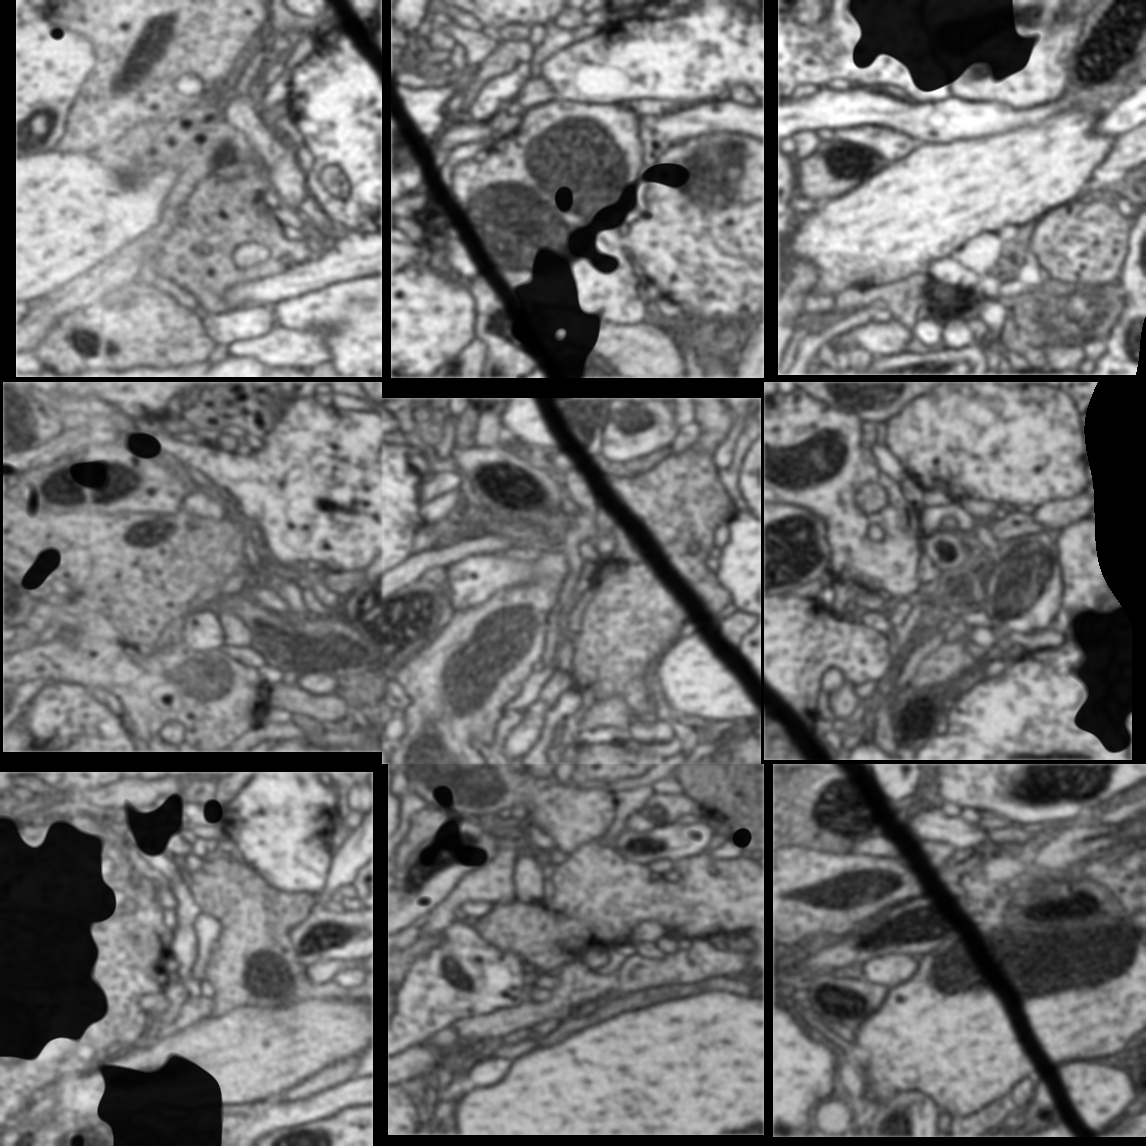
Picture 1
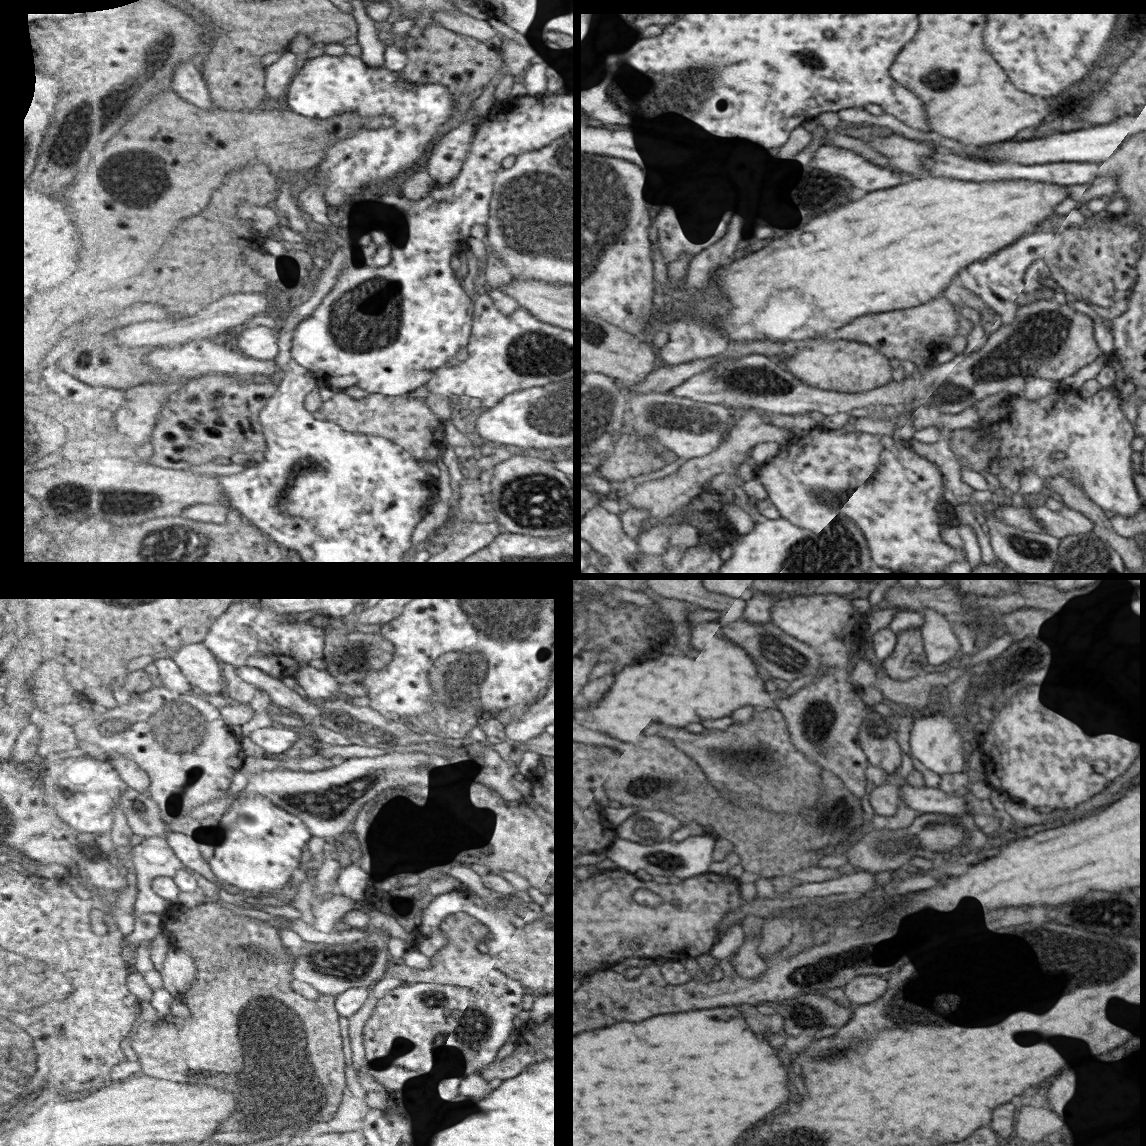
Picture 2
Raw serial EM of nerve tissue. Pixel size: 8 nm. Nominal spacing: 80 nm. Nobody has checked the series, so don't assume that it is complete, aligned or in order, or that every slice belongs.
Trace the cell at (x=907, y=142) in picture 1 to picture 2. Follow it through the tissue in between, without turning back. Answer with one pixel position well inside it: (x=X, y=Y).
(x=864, y=175)

